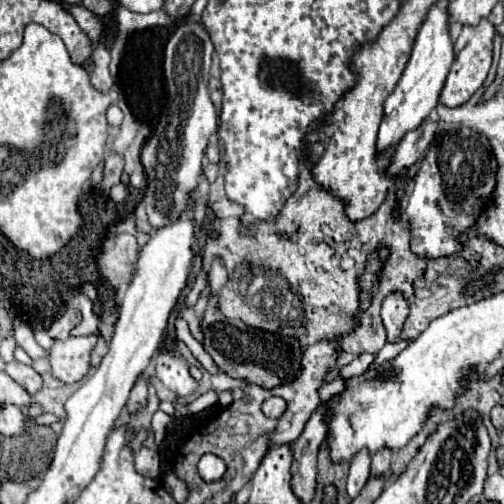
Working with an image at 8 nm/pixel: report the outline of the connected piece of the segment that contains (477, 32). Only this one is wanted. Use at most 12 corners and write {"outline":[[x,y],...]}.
{"outline":[[464,26],[440,104],[462,106],[492,64],[494,26]]}

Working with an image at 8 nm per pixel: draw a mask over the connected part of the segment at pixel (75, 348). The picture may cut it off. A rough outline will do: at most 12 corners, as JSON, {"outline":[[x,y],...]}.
{"outline":[[96,334],[54,342],[52,376],[64,384],[88,374]]}

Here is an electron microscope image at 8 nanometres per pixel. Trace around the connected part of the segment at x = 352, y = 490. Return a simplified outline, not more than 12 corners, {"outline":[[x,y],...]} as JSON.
{"outline":[[358,452],[350,462],[348,496],[356,498],[370,478],[370,456]]}

